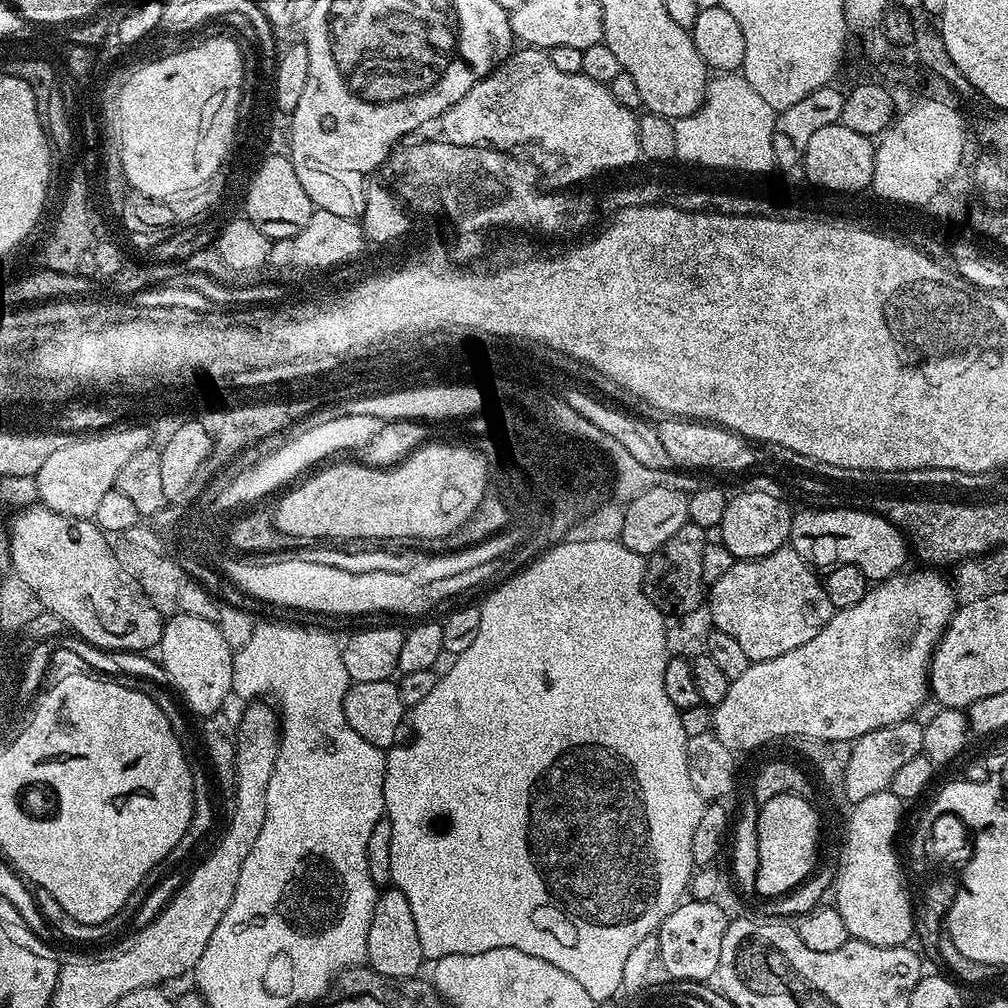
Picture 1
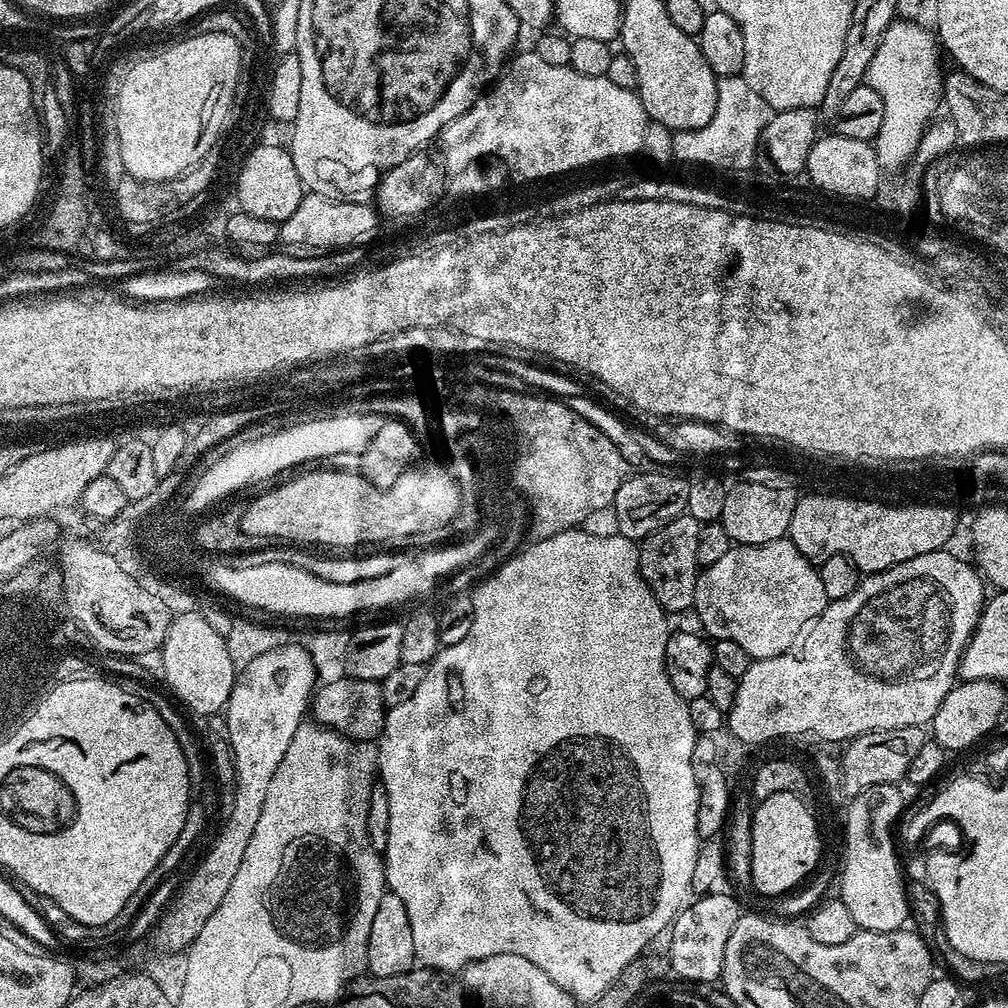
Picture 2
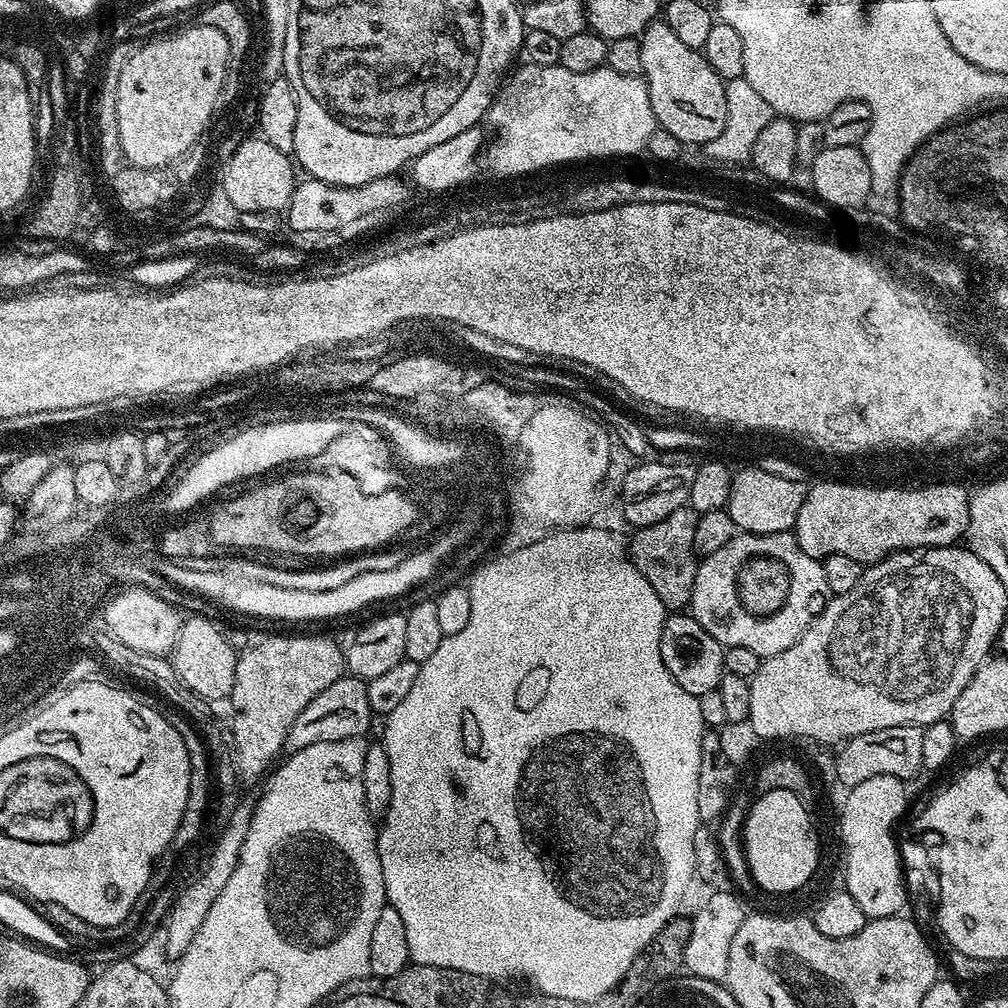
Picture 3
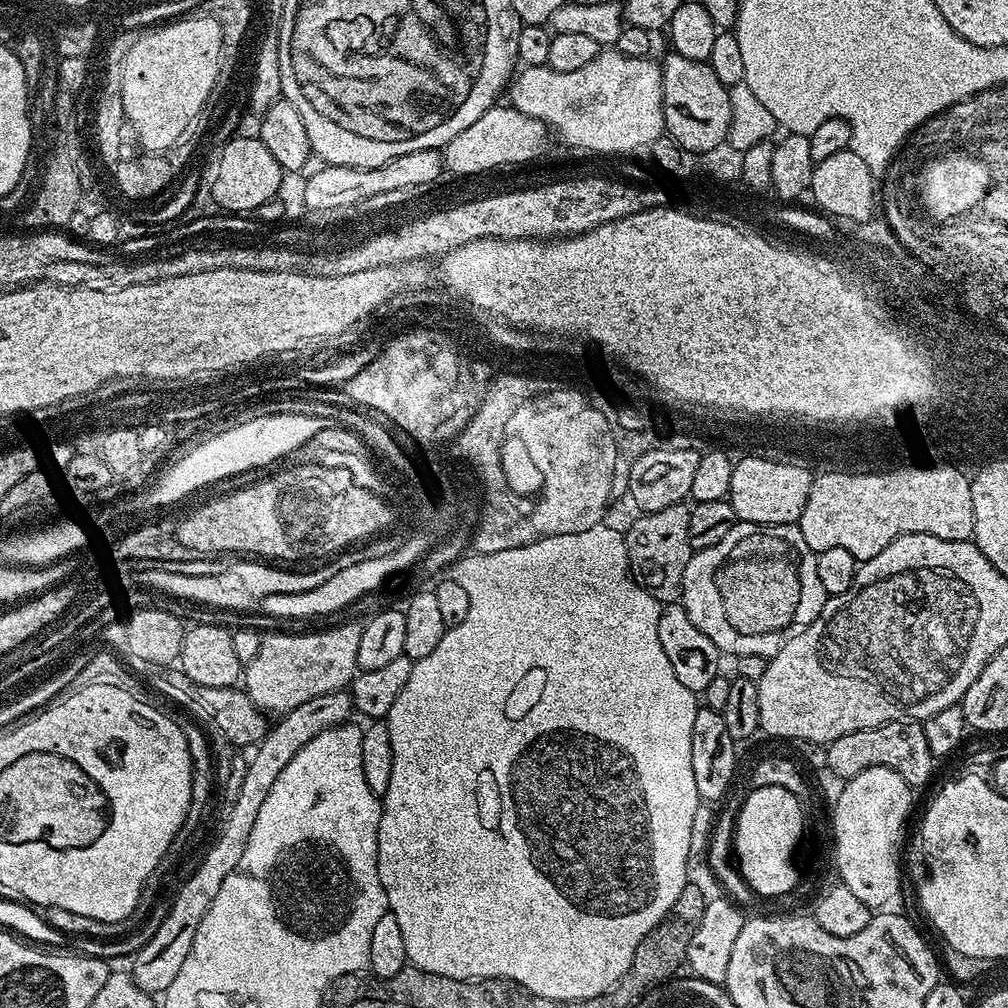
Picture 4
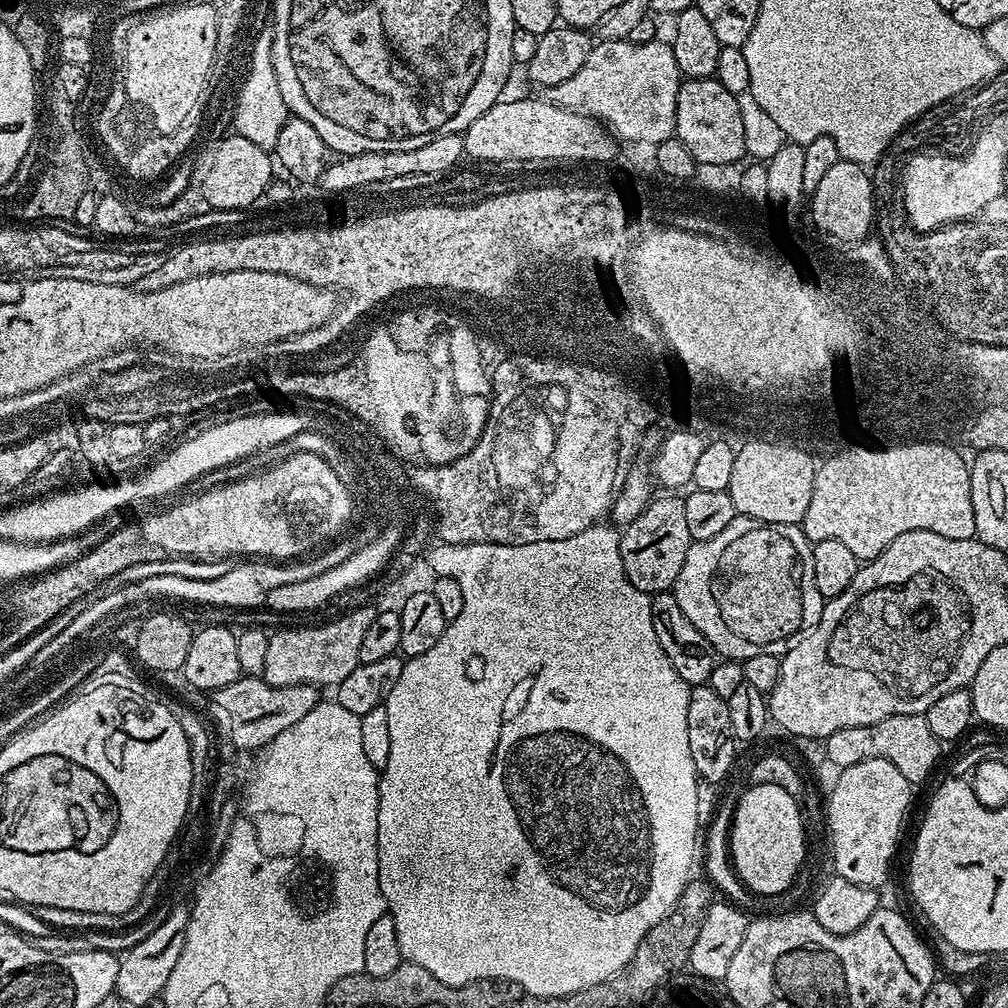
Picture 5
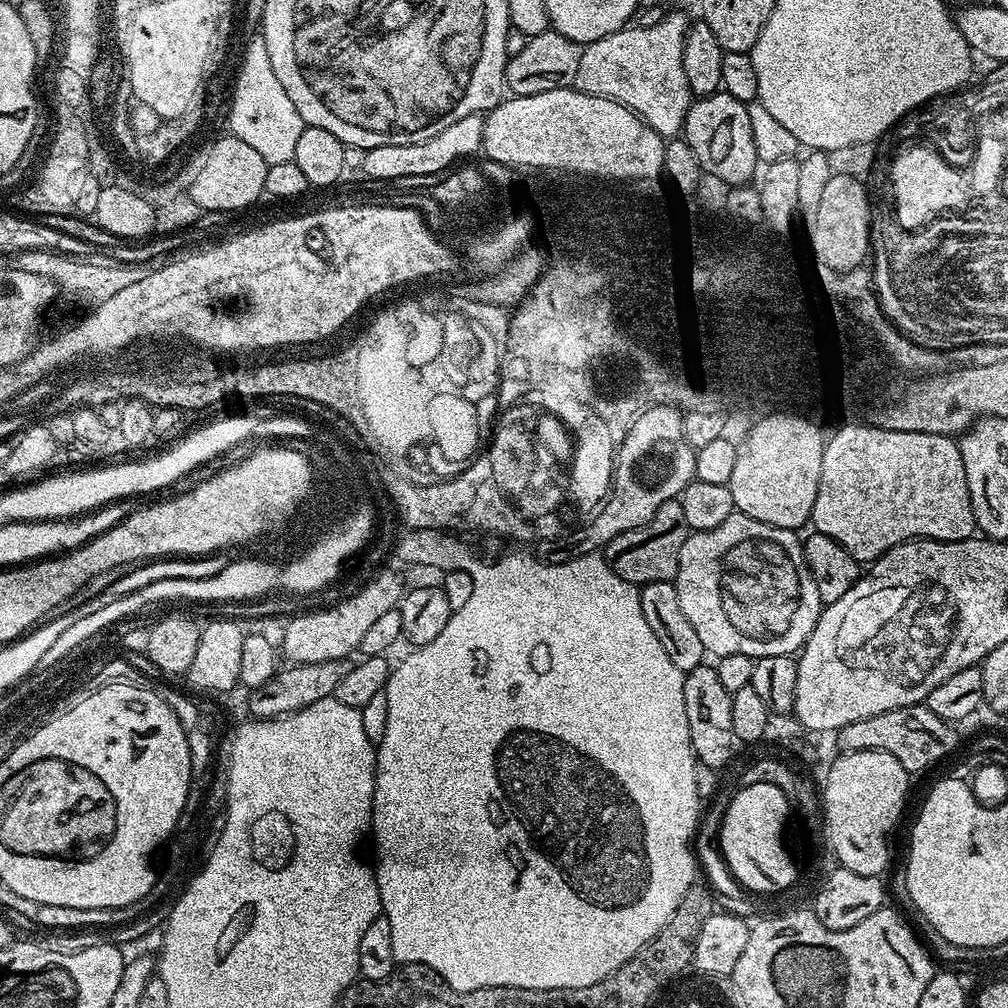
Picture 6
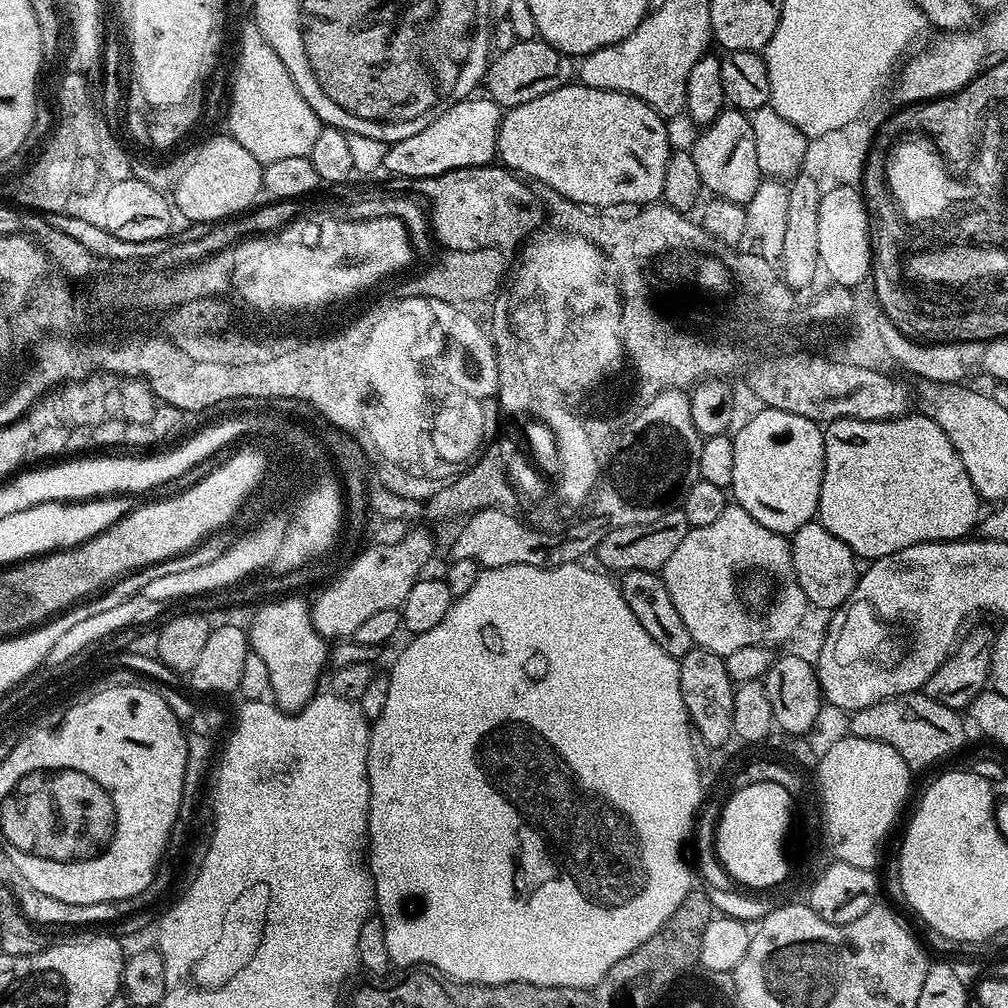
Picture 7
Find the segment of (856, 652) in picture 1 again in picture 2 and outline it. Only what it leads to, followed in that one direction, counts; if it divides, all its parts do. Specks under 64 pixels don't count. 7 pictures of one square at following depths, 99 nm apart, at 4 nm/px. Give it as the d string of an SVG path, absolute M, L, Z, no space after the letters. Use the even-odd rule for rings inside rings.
M945 550L922 554L918 558L910 558L910 562L895 564L893 568L865 575L854 590L854 594L831 601L823 614L812 621L810 627L803 633L797 648L787 648L774 658L753 660L750 670L746 670L746 674L738 678L734 706L726 714L726 726L729 730L735 729L746 740L760 740L760 737L772 736L773 733L794 732L799 737L847 742L867 732L902 730L902 726L918 728L931 725L934 714L938 714L938 706L942 706L942 698L946 698L946 694L950 694L950 690L957 683L964 647L974 634L976 623L980 621L980 611L986 603L984 588L986 589L986 584L981 573L971 563L959 561Z

